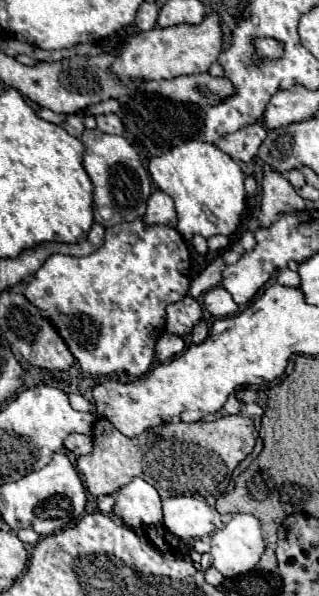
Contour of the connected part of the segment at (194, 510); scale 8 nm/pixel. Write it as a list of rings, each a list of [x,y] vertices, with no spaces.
[[[171,496],[163,500],[163,522],[179,538],[201,538],[215,526],[215,510],[193,496]]]

